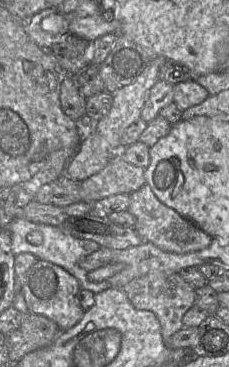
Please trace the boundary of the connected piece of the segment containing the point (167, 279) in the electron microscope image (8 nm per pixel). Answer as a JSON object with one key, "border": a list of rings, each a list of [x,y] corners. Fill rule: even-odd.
{"border":[[[153,271],[131,280],[122,290],[134,308],[151,311],[155,314],[160,323],[163,341],[167,347],[171,336],[183,327],[184,314],[194,305],[195,289],[185,282],[178,273]]]}

